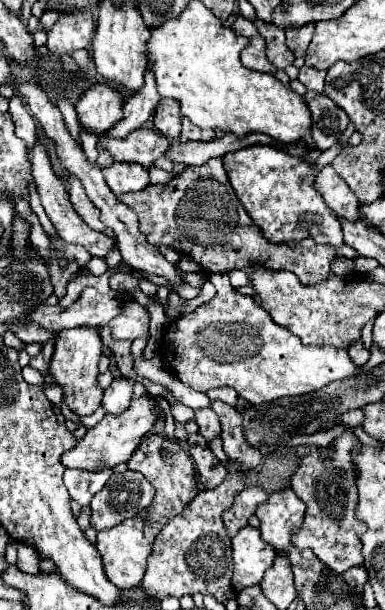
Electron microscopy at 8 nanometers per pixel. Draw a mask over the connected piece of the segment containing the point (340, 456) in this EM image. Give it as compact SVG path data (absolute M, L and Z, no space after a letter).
M344 432L332 444L336 448L332 462L322 462L320 452L306 454L292 476L292 490L308 506L302 530L294 534L294 546L300 550L310 548L330 570L346 572L354 566L362 566L364 562L360 532L366 528L362 528L362 522L356 518L358 494L354 486L354 468L350 466L350 450L360 446L360 442L352 432Z

